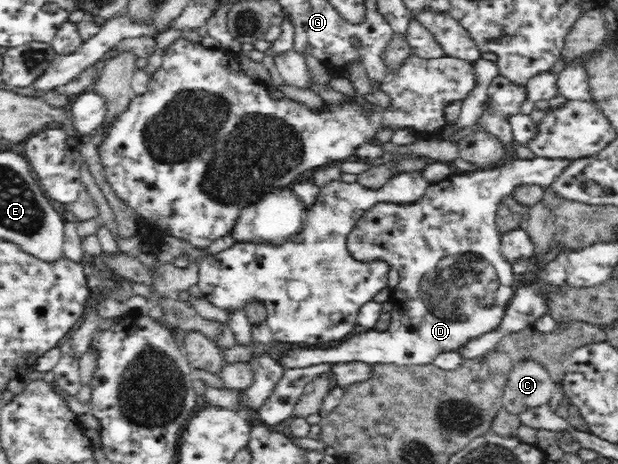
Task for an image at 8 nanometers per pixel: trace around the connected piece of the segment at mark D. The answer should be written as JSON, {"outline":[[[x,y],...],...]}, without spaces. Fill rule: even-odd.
{"outline":[[[534,157],[515,159],[504,166],[490,170],[478,169],[472,172],[449,176],[431,183],[425,195],[409,206],[393,202],[381,202],[368,209],[348,235],[347,247],[353,258],[360,260],[384,259],[399,273],[399,286],[392,289],[389,301],[403,315],[403,323],[393,321],[389,331],[358,330],[355,335],[341,342],[337,347],[327,349],[299,347],[283,353],[279,364],[285,369],[311,367],[321,363],[360,362],[371,365],[392,364],[416,367],[433,364],[437,355],[463,350],[473,339],[500,330],[505,313],[515,294],[515,277],[511,262],[504,256],[501,247],[501,231],[497,226],[497,209],[504,197],[511,196],[521,184],[549,186],[565,169],[569,159],[547,159]]]}

